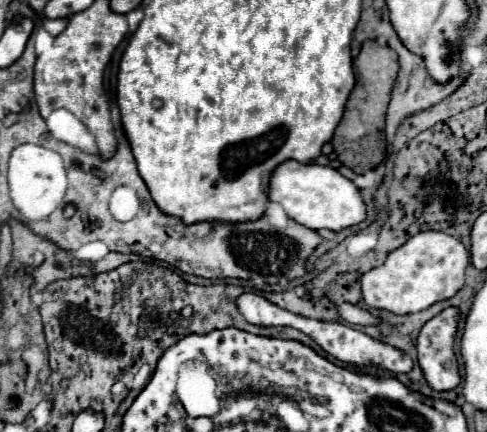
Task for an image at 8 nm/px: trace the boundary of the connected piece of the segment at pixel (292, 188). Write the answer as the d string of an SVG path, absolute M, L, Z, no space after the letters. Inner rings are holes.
M284 161L282 165L278 165L270 177L268 199L280 203L290 219L314 231L342 231L366 219L366 205L360 195L360 189L336 169L322 167L318 163L302 165L298 161Z

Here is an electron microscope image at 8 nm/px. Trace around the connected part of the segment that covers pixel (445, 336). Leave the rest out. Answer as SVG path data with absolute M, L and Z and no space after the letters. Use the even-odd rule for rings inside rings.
M448 307L444 309L442 313L438 313L436 317L432 317L420 331L418 335L418 343L416 343L416 349L418 349L418 363L420 363L420 369L428 381L428 385L434 389L434 391L450 391L454 389L458 383L460 383L460 375L458 375L458 365L456 365L456 359L454 359L454 351L452 351L452 345L454 345L454 333L456 333L456 323L458 323L458 309L456 307Z

